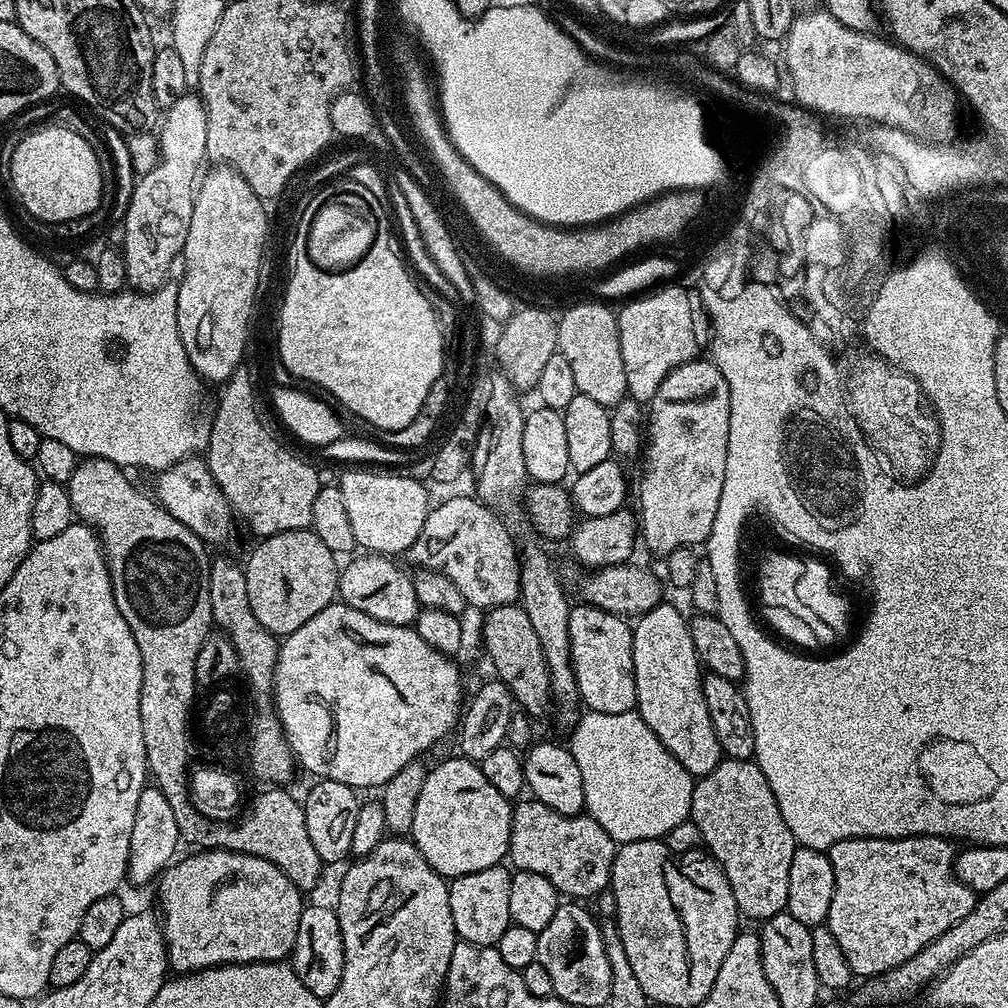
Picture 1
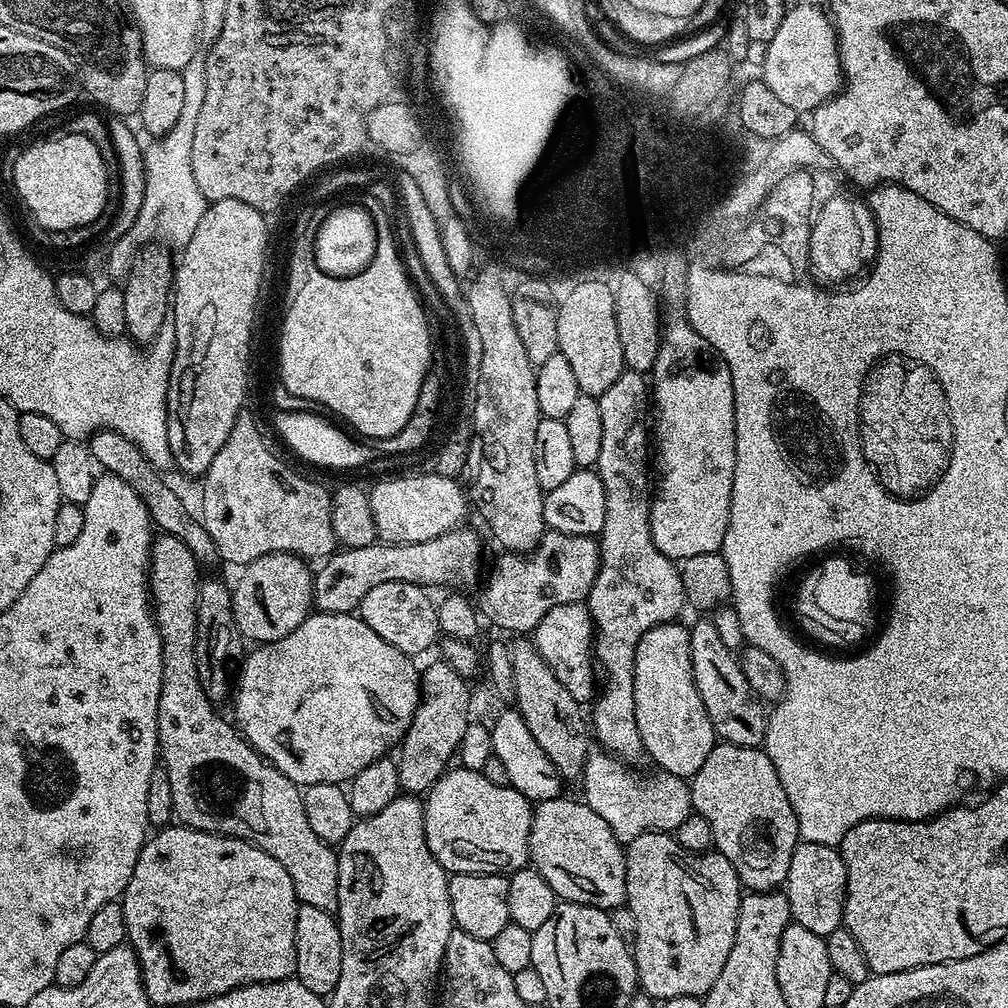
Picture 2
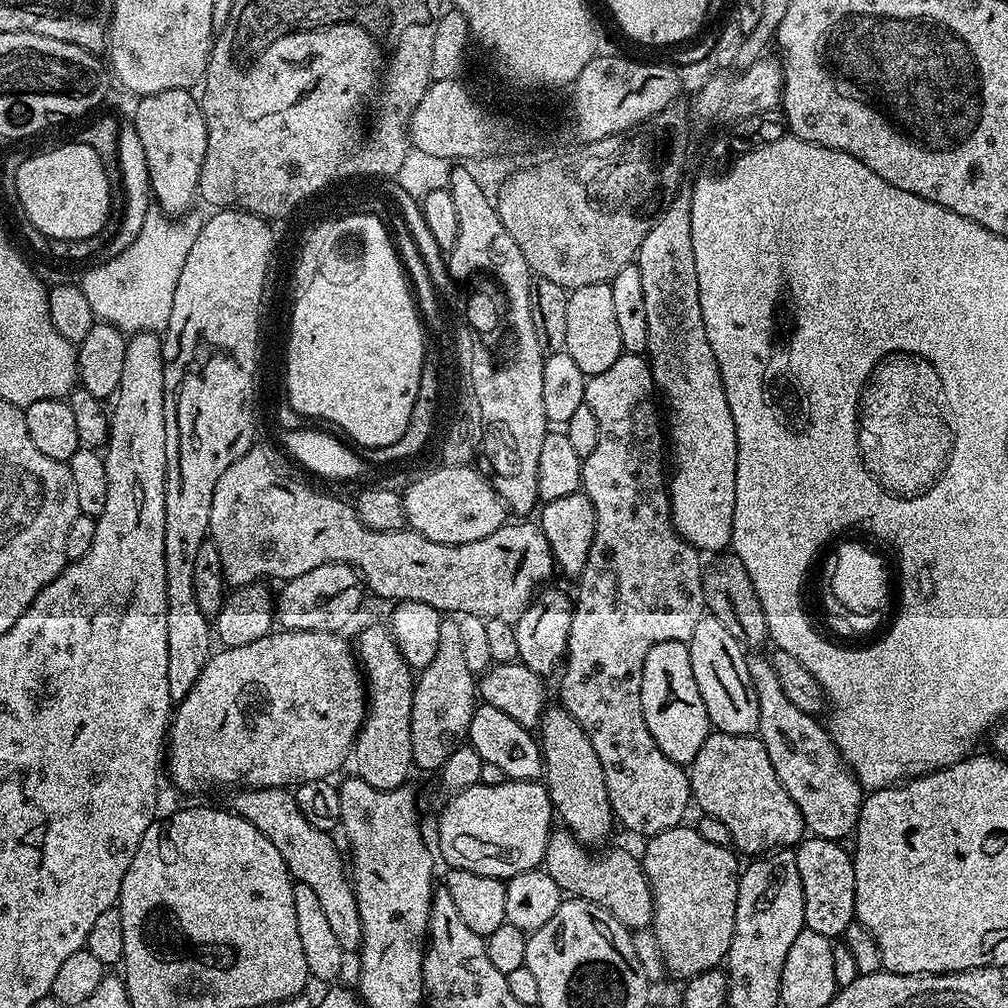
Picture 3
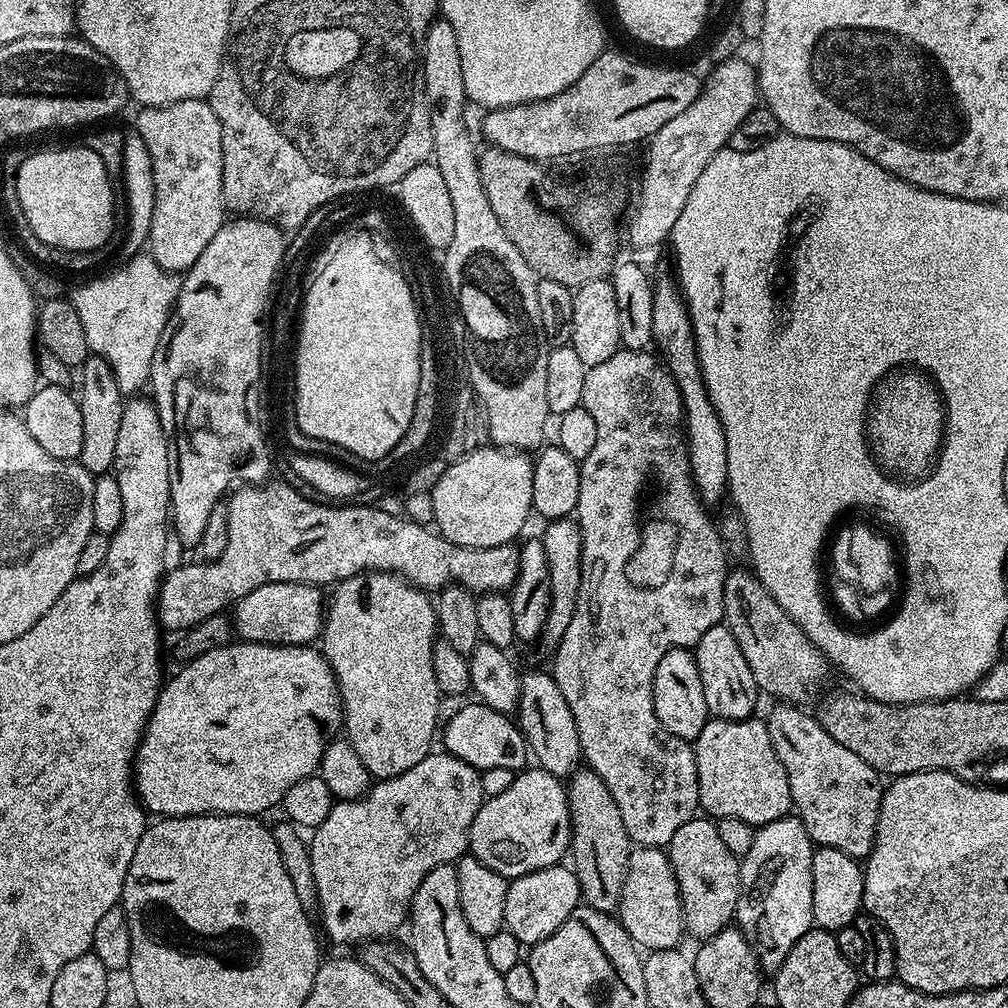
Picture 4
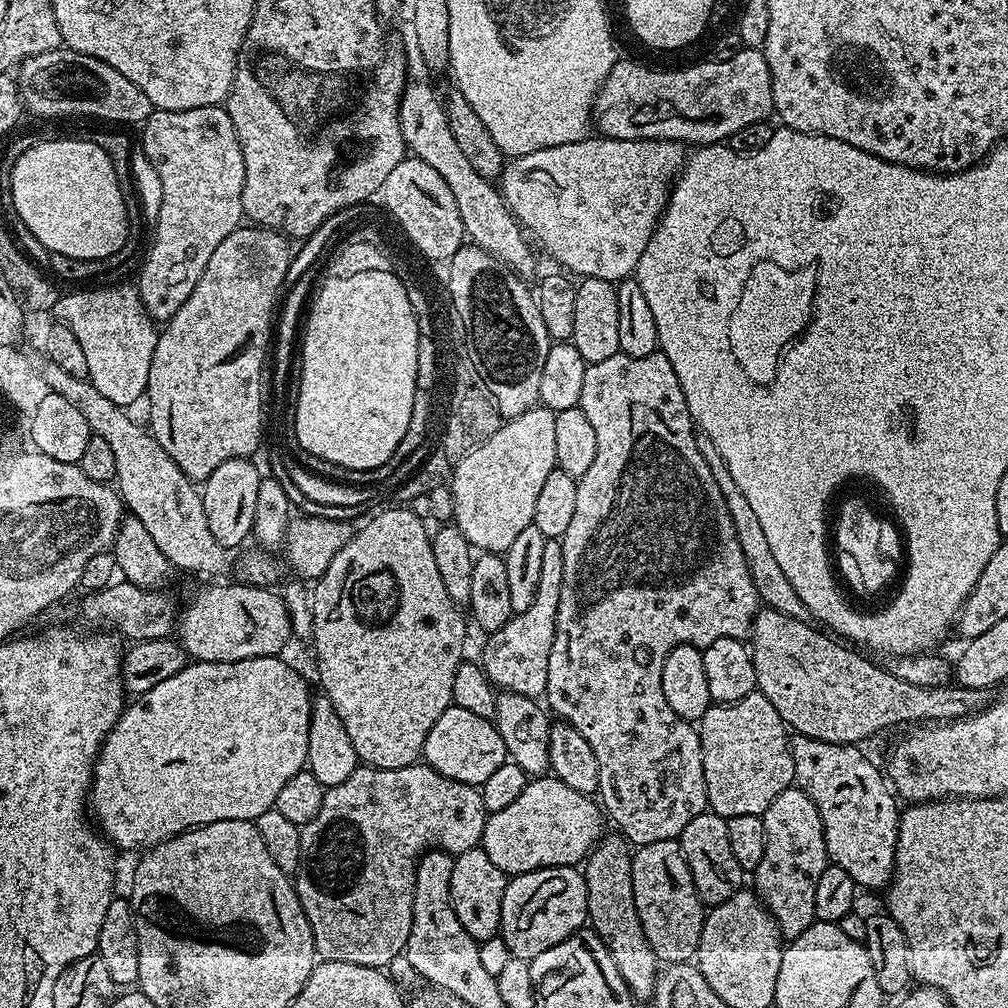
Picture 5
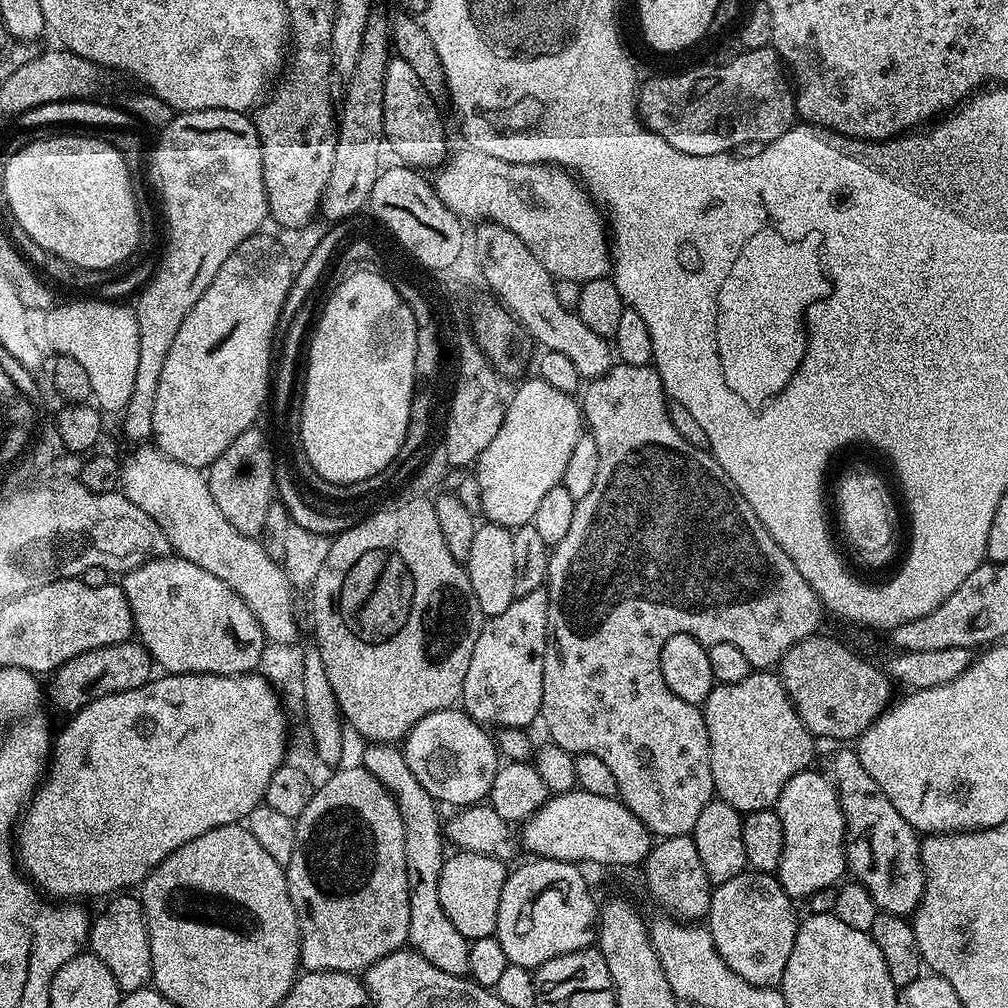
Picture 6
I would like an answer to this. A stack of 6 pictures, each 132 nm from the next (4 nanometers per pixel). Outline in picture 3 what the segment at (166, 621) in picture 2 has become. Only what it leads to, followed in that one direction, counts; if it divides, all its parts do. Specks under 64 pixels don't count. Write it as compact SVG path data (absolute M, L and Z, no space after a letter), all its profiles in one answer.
M244 788L233 792L236 793L230 803L231 811L246 817L251 824L258 826L258 830L262 830L262 834L266 834L266 838L270 838L270 842L274 842L293 881L314 890L326 913L326 922L338 938L338 946L342 946L345 953L355 953L362 942L362 918L358 918L358 904L356 895L352 893L345 857L344 860L340 857L333 837L318 830L318 826L310 826L310 822L302 818L302 810L298 810L295 795L288 788Z

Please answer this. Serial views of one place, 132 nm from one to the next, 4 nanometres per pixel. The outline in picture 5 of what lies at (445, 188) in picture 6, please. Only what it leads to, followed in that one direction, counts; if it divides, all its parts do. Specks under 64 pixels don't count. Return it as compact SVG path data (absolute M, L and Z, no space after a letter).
M589 138L562 146L546 146L546 150L509 159L498 177L498 187L520 227L537 245L544 247L550 259L564 267L561 269L565 273L576 278L589 276L619 282L635 273L638 258L642 258L642 250L660 221L670 189L685 163L685 145L675 140Z

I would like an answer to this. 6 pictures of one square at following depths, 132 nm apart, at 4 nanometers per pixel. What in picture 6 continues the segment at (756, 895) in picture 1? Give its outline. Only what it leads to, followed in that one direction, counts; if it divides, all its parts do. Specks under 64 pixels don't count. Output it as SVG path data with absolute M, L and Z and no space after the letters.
M754 670L749 676L742 678L742 682L716 684L713 687L712 693L704 699L702 711L708 737L710 738L710 774L714 778L714 786L716 787L715 795L730 806L734 806L734 810L738 810L741 814L757 812L763 808L772 808L778 797L782 794L782 786L786 786L786 782L790 782L790 778L794 778L794 774L805 771L811 765L808 763L812 760L813 734L802 722L802 718L792 704L792 697L788 695L788 691L784 688L784 684L780 681L780 677L775 671Z

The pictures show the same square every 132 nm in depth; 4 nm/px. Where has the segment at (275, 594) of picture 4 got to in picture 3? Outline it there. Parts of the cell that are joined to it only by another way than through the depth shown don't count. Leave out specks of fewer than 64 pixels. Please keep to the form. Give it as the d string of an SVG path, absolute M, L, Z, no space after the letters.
M330 562L306 570L298 578L287 581L274 600L274 616L281 629L289 632L339 632L356 616L366 597L366 585L360 573L349 564Z

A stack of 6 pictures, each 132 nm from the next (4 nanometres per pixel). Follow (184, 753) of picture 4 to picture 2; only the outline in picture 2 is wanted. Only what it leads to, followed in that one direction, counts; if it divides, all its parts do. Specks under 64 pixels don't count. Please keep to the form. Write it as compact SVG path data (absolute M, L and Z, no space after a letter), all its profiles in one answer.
M316 610L309 614L290 634L286 634L286 638L278 638L273 644L262 644L253 647L253 649L253 652L251 649L244 656L238 668L240 681L236 680L234 684L234 696L236 692L236 720L234 719L234 724L244 739L251 744L254 751L260 753L269 764L282 770L282 774L286 774L286 778L290 778L295 784L301 786L310 784L343 785L345 782L351 782L359 772L366 770L366 766L370 766L370 762L385 759L391 753L388 751L391 748L393 751L404 739L420 701L421 673L418 668L416 672L415 666L412 665L415 664L413 657L402 654L402 650L390 646L390 642L386 642L386 638L378 638L378 634L374 634L374 630L370 630L370 626L366 626L366 622L360 619L359 615L351 612Z

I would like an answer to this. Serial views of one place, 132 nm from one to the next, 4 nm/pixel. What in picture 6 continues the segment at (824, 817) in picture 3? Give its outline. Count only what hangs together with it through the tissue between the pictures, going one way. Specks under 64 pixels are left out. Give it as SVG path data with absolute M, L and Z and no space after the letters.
M855 751L840 752L833 758L830 779L836 785L836 793L844 815L844 825L848 831L844 836L844 849L848 859L847 871L851 875L852 872L856 875L853 876L855 883L866 886L870 898L874 898L879 911L905 918L911 917L917 906L920 905L920 899L924 893L924 867L920 857L921 837L916 829L908 825L906 818L902 818L902 814L898 814L898 810L894 810L890 798L886 798L886 794L882 794L878 782L874 782L874 778L870 778L870 774L866 774Z

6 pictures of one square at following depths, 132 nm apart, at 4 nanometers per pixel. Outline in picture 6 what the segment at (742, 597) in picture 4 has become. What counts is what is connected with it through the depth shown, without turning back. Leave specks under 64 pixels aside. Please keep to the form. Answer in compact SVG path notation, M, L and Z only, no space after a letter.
M824 635L808 636L796 645L790 646L778 663L778 675L788 695L792 697L796 712L804 725L811 730L813 737L855 741L884 713L885 708L889 707L893 699L894 685L877 665L875 668L870 661L863 660L859 656L859 651L851 652L842 641L831 640Z

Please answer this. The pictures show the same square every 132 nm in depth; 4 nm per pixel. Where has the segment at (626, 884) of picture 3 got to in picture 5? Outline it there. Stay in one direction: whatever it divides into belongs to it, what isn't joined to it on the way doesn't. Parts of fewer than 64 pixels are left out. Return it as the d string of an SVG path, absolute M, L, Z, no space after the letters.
M679 839L639 845L632 853L632 881L642 934L646 934L646 942L650 942L657 961L665 965L689 963L702 938L706 906L700 901Z

